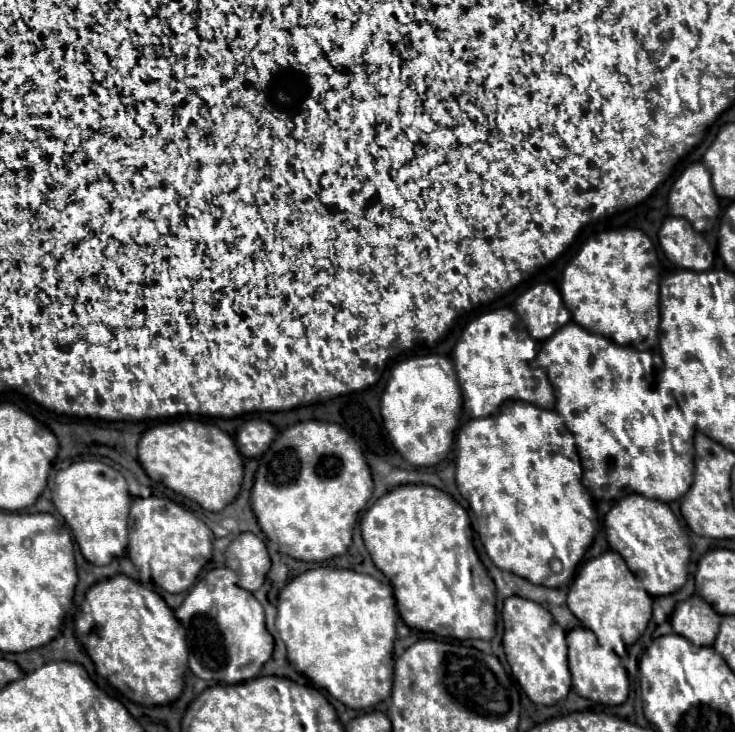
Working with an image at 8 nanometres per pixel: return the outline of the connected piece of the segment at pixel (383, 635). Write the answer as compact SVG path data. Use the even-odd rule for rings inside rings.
M318 567L292 579L278 597L276 629L286 643L288 661L316 687L326 689L334 699L352 709L368 709L384 701L392 691L396 599L392 587L352 569Z

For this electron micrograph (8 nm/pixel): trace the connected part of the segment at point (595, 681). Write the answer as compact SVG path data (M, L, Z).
M576 627L568 631L568 665L572 673L572 689L590 701L602 705L622 705L628 699L628 675L612 649L604 649L590 629Z

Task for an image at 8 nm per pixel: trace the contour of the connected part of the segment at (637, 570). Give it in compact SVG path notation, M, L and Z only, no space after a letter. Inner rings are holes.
M632 493L620 499L608 511L604 527L610 549L618 551L624 557L628 569L640 579L640 583L652 597L670 595L686 583L690 537L688 529L676 519L666 503Z

